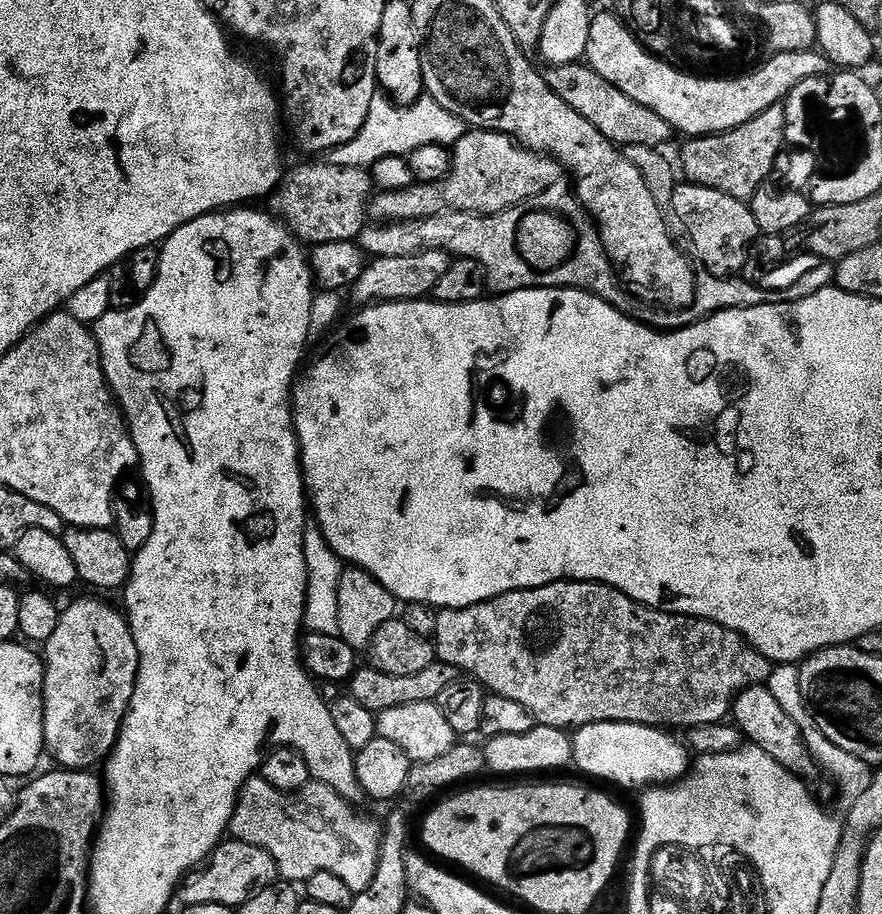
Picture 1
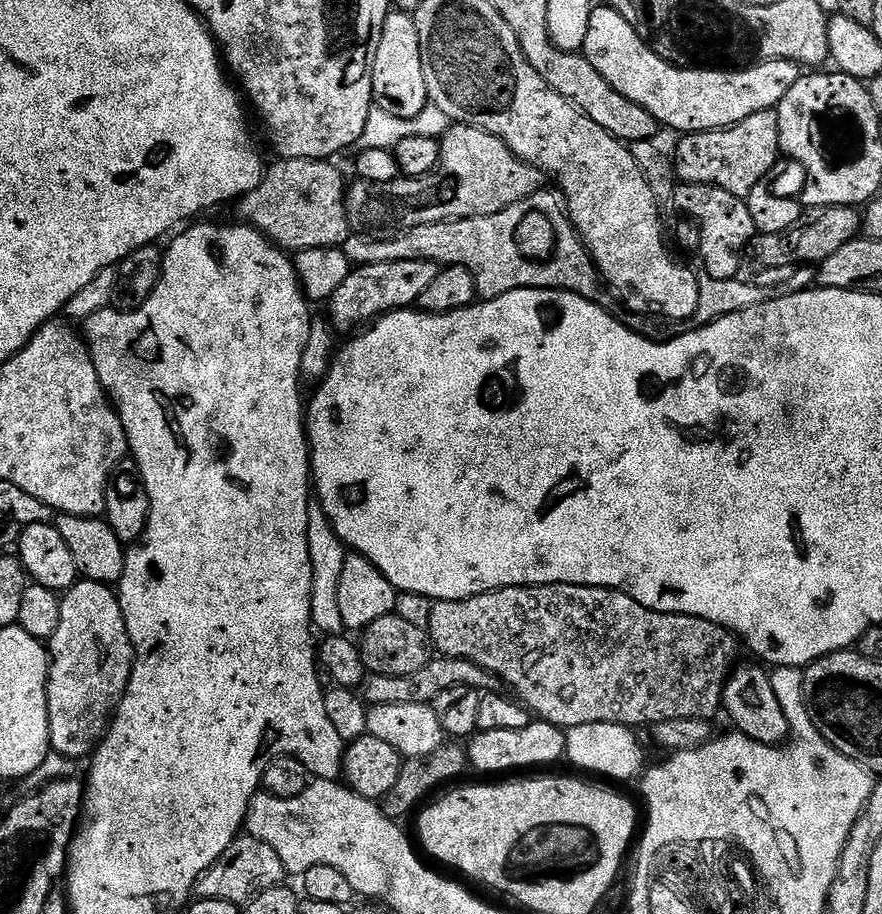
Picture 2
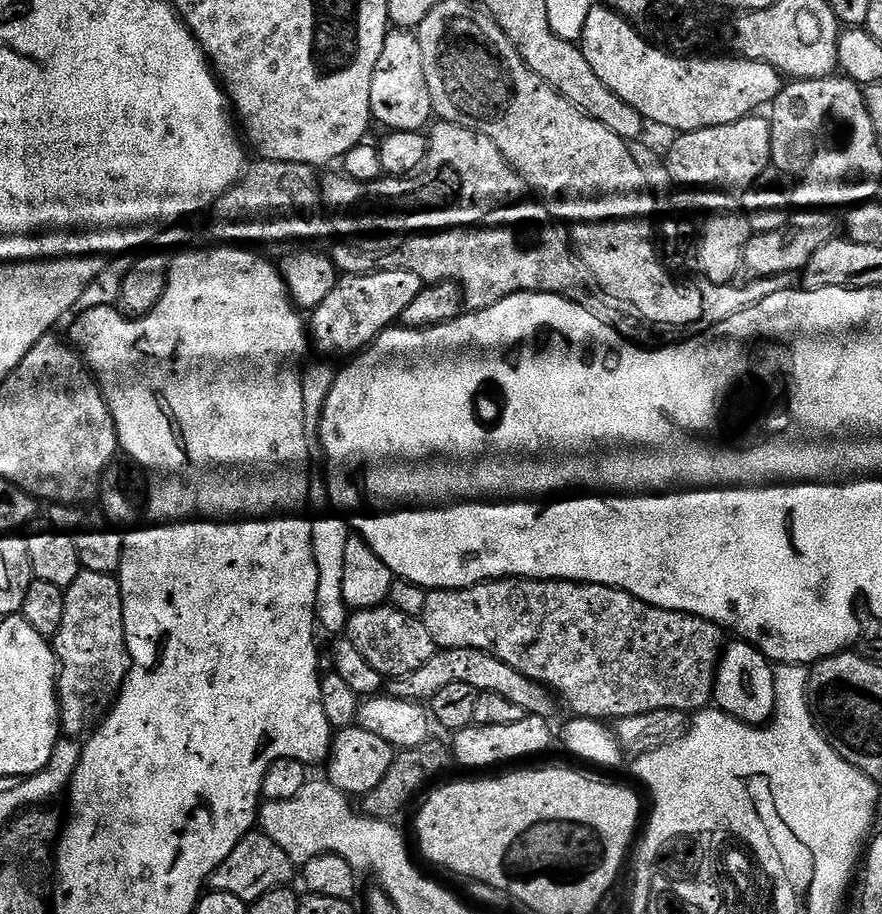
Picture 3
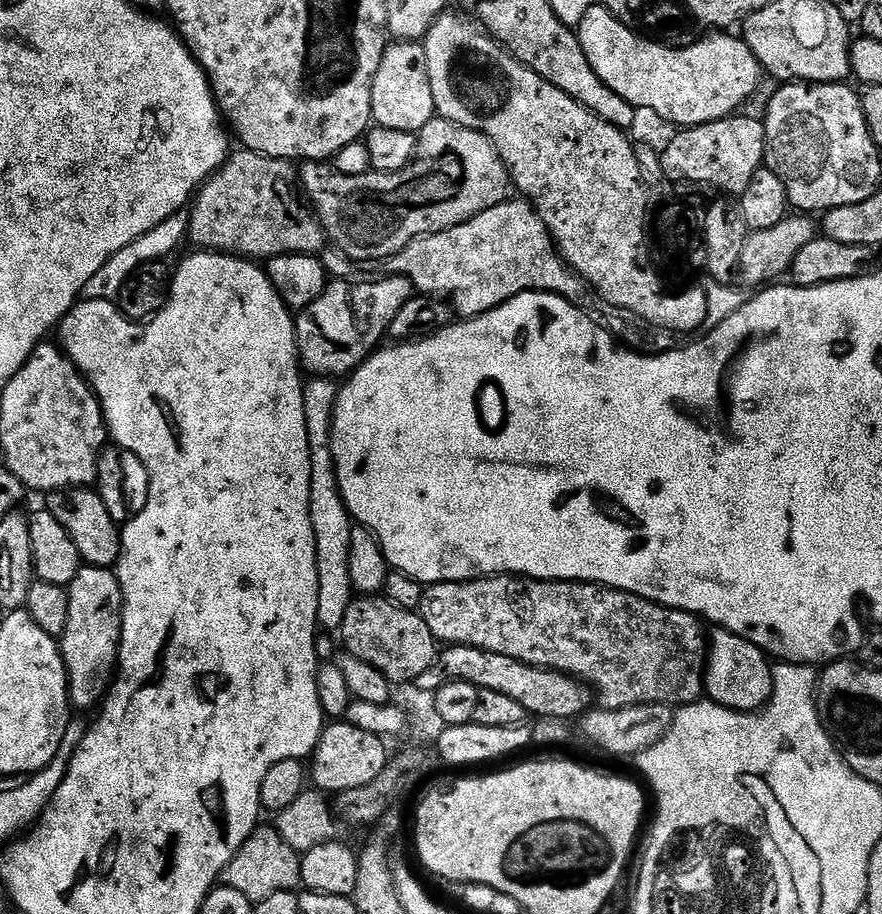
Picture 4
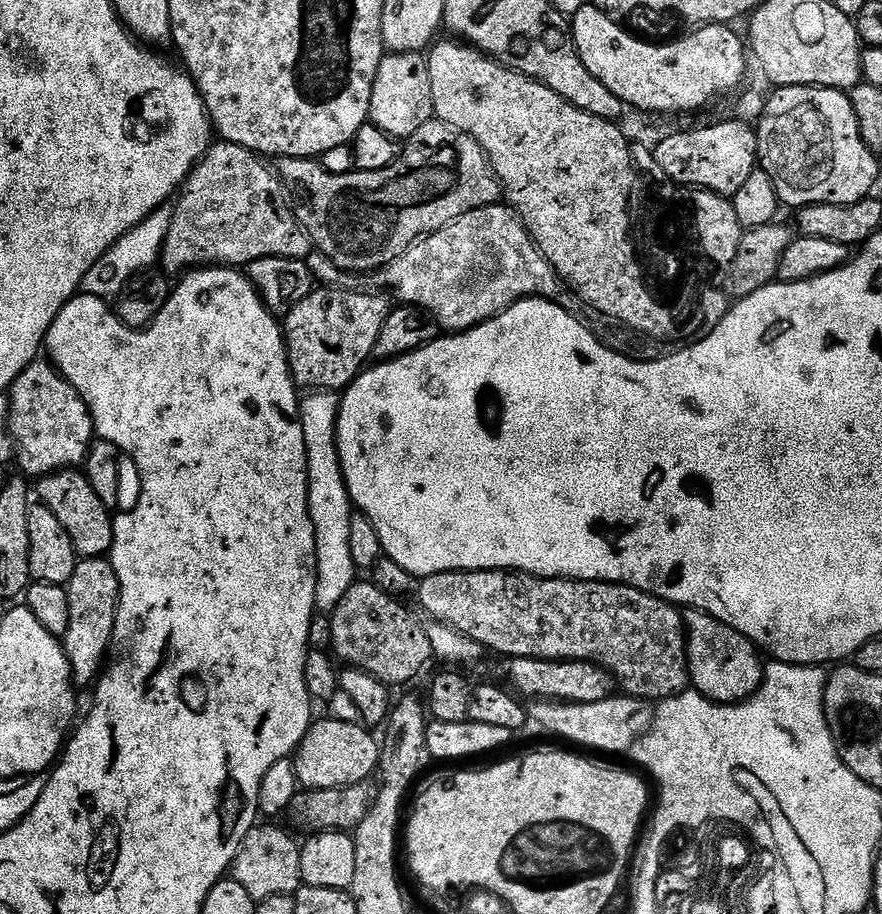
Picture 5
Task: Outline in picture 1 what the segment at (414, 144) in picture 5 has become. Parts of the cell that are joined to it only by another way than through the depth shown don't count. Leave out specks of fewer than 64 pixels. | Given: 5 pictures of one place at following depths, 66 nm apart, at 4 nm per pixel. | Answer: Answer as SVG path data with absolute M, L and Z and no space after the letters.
M483 130L465 131L464 137L451 149L452 169L444 180L433 184L416 182L411 188L400 192L377 191L368 202L368 220L378 224L396 224L400 220L421 220L437 216L443 212L477 212L480 216L492 216L495 212L504 212L515 204L526 202L554 186L561 179L560 163L551 156L531 152L523 144L501 132Z

